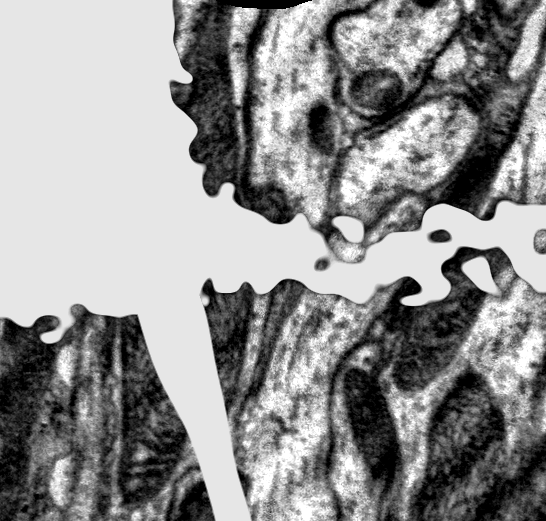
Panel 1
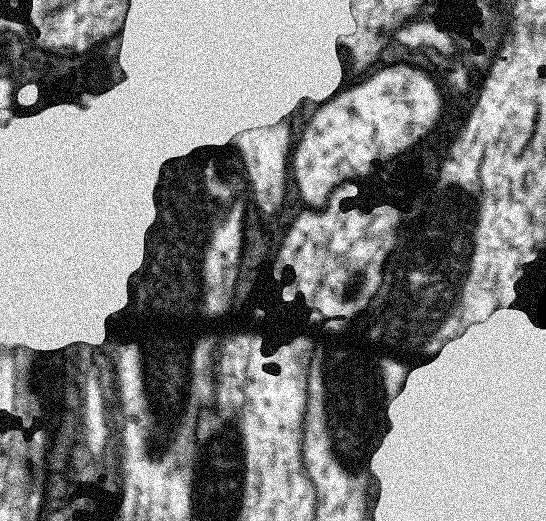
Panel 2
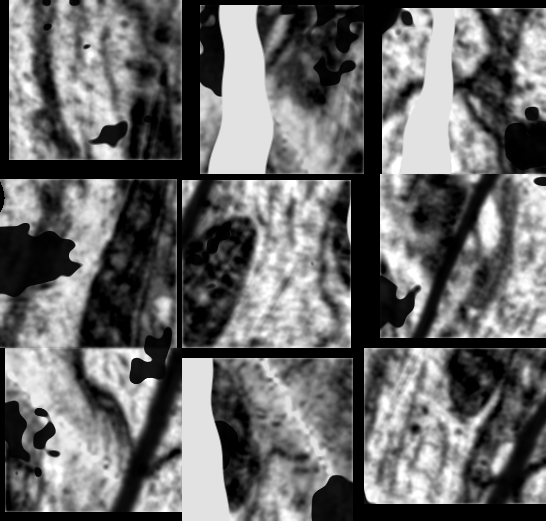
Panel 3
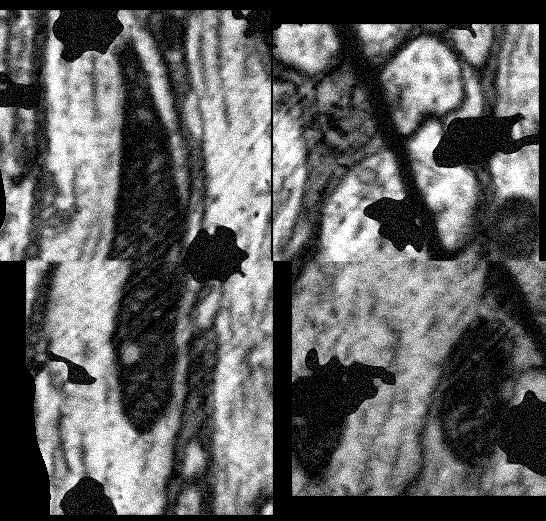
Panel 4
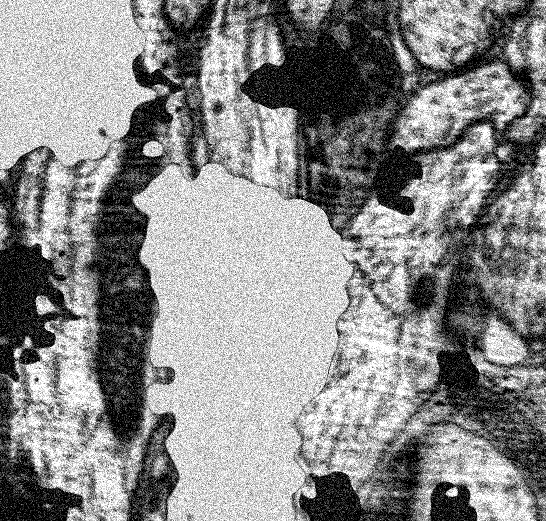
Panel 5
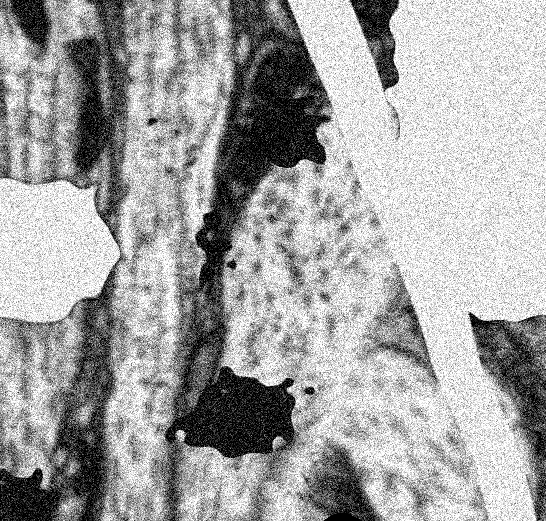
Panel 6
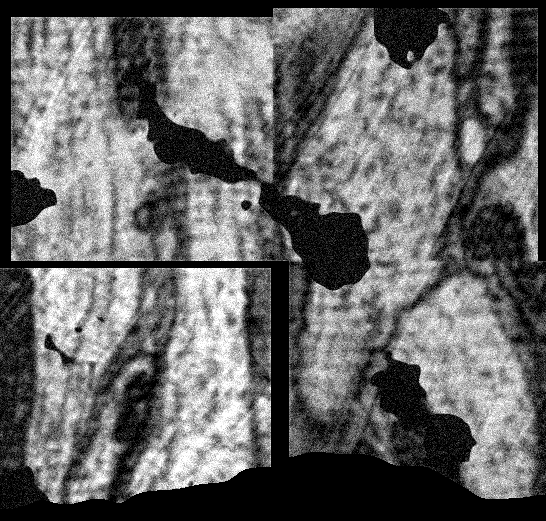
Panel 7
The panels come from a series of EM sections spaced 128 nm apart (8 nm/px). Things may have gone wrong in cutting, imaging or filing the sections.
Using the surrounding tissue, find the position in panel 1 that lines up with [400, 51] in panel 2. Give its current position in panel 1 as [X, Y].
[446, 67]

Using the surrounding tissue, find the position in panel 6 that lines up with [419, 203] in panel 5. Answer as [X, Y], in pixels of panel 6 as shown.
[344, 166]

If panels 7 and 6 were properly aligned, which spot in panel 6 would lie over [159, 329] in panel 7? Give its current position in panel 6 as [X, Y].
[86, 391]

